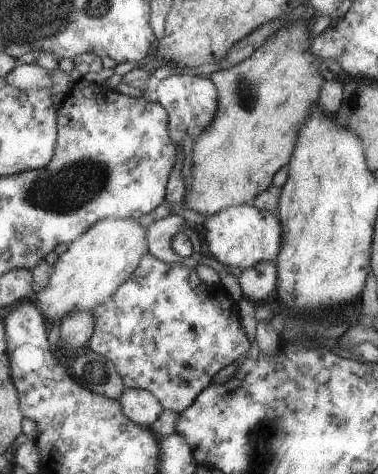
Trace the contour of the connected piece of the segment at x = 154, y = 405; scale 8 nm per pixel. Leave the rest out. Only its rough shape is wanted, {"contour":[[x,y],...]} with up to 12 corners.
{"contour":[[126,388],[128,418],[152,427],[165,409],[152,392]]}

